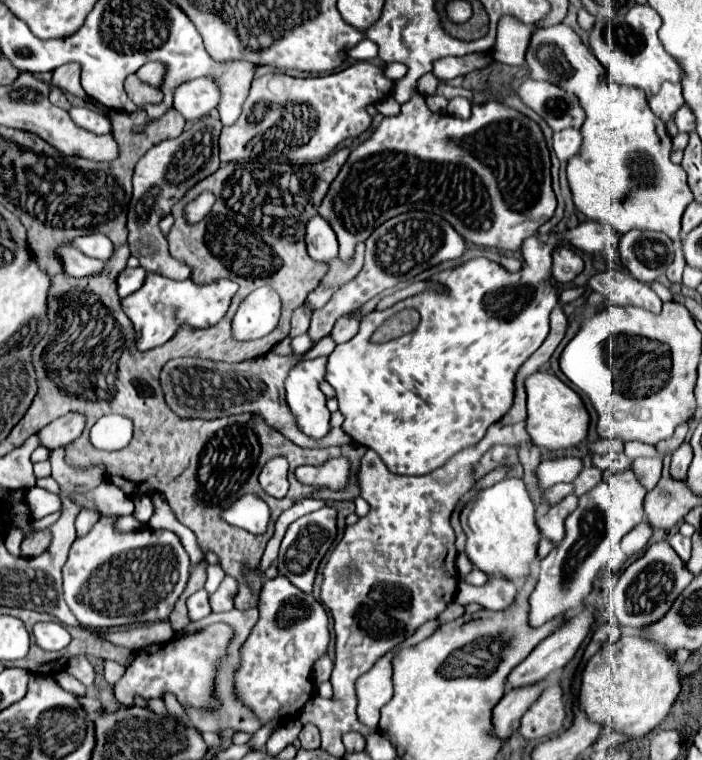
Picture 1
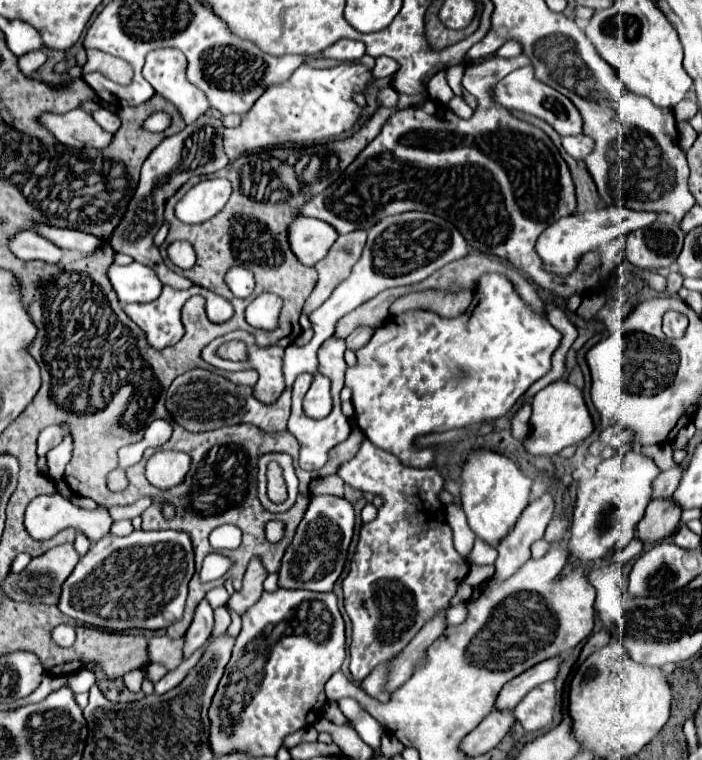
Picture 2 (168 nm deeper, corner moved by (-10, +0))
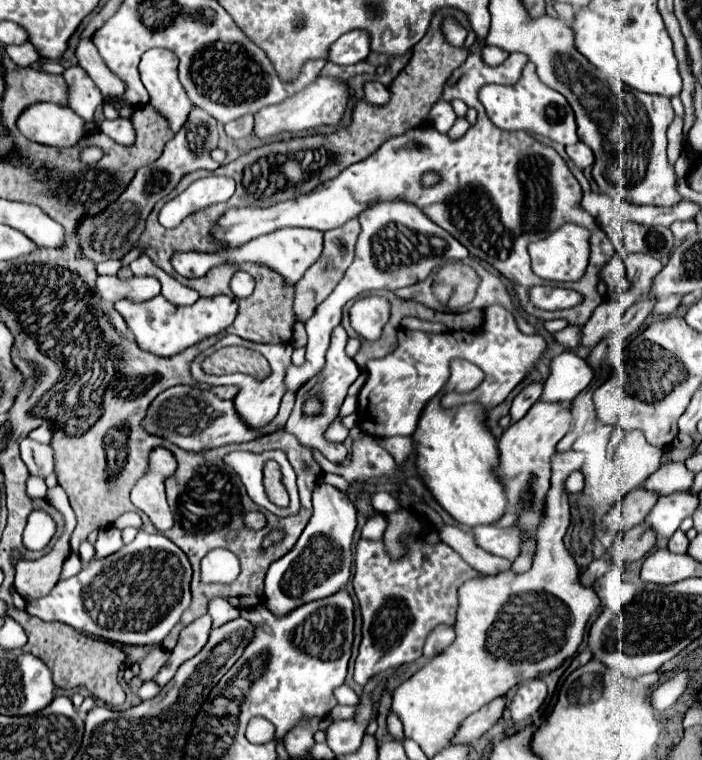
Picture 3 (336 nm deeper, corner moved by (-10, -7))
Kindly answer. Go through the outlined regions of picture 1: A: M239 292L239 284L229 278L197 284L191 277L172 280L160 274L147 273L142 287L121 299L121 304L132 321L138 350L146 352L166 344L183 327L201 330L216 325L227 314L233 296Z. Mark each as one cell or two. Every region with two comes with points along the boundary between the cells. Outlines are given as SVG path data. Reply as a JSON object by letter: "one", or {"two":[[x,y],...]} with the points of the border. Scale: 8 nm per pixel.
{"A":"one"}

